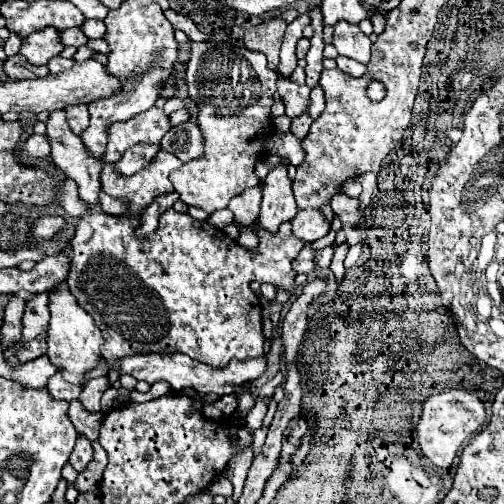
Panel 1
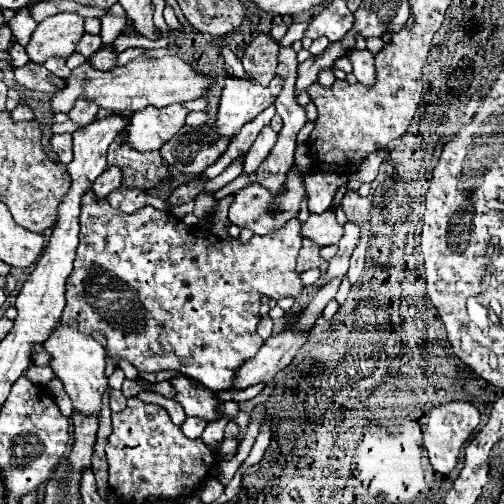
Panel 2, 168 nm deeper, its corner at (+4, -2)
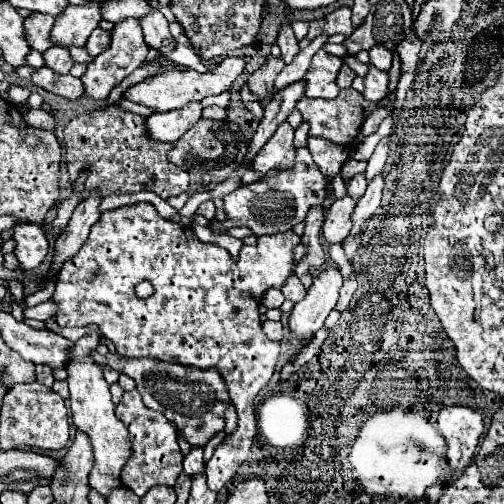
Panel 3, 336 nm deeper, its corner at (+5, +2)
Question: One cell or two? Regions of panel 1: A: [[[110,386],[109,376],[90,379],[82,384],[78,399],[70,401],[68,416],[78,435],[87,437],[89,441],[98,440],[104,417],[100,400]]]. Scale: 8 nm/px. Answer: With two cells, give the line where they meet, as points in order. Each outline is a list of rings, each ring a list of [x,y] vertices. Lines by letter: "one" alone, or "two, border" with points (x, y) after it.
A: two, border (78, 398), (86, 409), (100, 411)

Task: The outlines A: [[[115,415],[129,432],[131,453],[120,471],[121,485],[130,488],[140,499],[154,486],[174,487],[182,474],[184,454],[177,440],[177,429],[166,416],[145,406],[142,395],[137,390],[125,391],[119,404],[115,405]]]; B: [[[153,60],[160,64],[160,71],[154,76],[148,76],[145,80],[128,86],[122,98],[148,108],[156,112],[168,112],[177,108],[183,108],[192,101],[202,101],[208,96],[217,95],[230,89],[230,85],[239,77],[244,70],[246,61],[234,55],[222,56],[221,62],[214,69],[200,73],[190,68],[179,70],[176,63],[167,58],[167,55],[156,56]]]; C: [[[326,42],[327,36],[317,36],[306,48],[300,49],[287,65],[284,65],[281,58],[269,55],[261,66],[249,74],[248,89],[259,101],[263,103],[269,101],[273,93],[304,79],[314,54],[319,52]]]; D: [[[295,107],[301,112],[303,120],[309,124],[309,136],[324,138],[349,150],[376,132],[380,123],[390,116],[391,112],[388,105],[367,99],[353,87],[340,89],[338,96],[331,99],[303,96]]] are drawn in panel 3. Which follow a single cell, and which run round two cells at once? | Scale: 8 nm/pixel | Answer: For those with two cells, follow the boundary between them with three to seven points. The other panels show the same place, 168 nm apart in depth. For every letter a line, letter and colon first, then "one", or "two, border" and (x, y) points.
A: one
B: one
C: two, border (284, 65), (274, 78), (273, 92)
D: one

